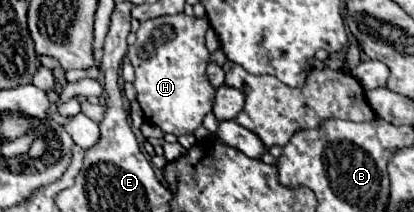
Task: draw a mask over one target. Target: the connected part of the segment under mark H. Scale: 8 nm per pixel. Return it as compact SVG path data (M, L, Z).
M159 16L141 22L135 44L129 46L127 56L135 68L137 102L151 124L157 124L163 132L181 136L193 134L207 112L213 108L215 88L207 78L209 52L205 46L205 32L209 28L207 16Z

